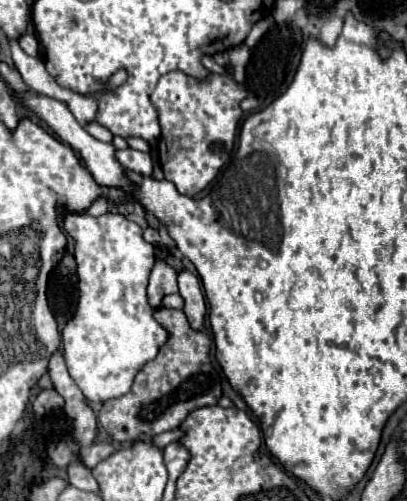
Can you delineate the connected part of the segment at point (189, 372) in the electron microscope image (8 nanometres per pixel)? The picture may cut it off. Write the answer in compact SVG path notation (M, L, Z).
M158 308L154 316L170 332L170 340L162 346L158 358L146 364L136 376L132 390L120 398L104 402L98 412L98 422L116 442L134 440L140 434L156 436L166 430L174 430L190 412L202 406L214 406L222 396L222 384L216 380L210 360L210 336L194 332L182 310Z

